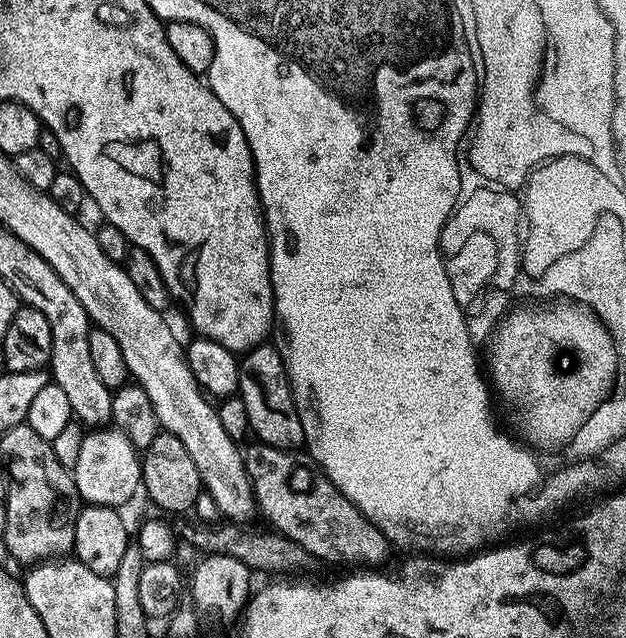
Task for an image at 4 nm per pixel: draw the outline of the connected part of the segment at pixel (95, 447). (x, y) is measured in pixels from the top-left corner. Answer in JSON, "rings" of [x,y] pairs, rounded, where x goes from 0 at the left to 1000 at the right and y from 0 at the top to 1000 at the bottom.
{"rings":[[[166,668],[158,674],[147,674],[139,679],[131,693],[131,705],[125,705],[125,724],[118,735],[118,751],[121,770],[128,773],[129,785],[141,790],[171,790],[174,793],[190,793],[206,788],[212,782],[217,765],[227,759],[227,721],[220,713],[220,705],[195,679]]]}

